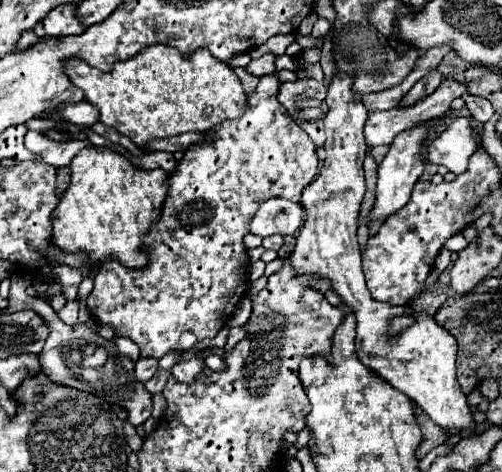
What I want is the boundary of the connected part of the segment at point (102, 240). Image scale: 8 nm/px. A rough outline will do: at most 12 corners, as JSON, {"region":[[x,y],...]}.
{"region":[[79,150],[55,246],[143,268],[167,172]]}

